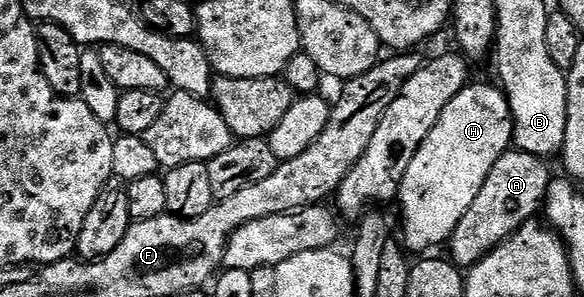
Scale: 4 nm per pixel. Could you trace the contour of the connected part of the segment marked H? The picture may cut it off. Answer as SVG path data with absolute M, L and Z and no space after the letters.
M474 84L462 88L457 98L453 98L453 102L445 106L437 126L433 126L429 138L421 142L421 150L417 150L413 162L409 162L409 170L405 170L405 178L399 181L397 204L403 207L401 240L408 253L427 254L430 253L427 252L430 248L435 248L438 244L446 245L450 241L457 222L461 222L465 210L473 206L473 198L481 194L481 186L485 186L489 170L493 170L497 158L501 158L512 147L514 122L511 118L510 102L503 88L495 84L495 88L491 84Z

